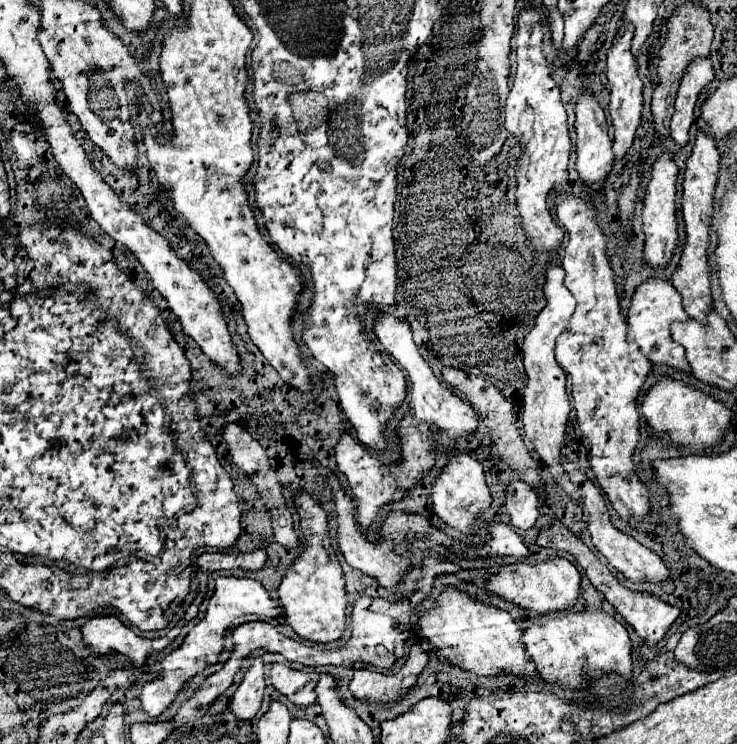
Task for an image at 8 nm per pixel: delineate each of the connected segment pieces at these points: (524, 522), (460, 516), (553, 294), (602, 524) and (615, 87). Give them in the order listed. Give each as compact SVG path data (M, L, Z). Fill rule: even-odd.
M515 481L509 483L509 493L505 497L505 507L511 517L511 525L517 529L531 529L539 517L537 509L537 495L535 491L523 483Z
M449 453L449 463L437 477L435 485L431 487L431 501L433 501L433 513L449 527L461 531L463 535L477 535L475 519L481 511L485 511L491 505L491 493L485 483L485 473L479 461L469 457L467 453L455 455Z
M551 265L547 269L547 283L545 283L545 299L547 305L539 313L535 327L527 333L525 343L523 343L523 353L525 353L525 371L529 377L529 383L525 387L525 397L523 397L523 431L533 443L535 451L543 459L545 466L551 469L559 469L561 458L563 457L563 441L565 441L565 425L569 419L569 397L565 391L565 373L555 361L555 341L567 327L567 321L575 309L575 297L567 293L567 287L563 285L563 269L557 265Z
M563 459L563 467L565 471L571 475L573 485L577 485L583 491L583 509L589 515L589 533L591 533L591 541L597 547L597 551L607 559L607 563L611 567L615 567L619 573L625 575L625 579L633 581L633 583L655 583L661 585L667 577L669 577L669 569L665 567L665 563L661 561L659 555L655 555L653 551L649 551L647 547L643 547L641 543L637 543L633 537L617 531L611 521L609 521L609 511L605 507L605 501L599 493L599 489L585 477L585 473L575 471L575 463L571 463L569 459Z
M623 25L623 29L625 29L623 35L615 37L615 43L607 55L607 79L611 83L609 111L611 111L611 121L615 127L615 137L613 137L615 161L619 161L631 147L631 143L635 139L635 131L641 123L641 111L643 111L643 95L641 95L643 85L637 75L637 61L631 53L631 25Z

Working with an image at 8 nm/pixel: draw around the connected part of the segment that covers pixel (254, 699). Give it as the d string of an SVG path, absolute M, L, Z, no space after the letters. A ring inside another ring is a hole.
M261 657L253 659L251 669L247 669L241 685L231 699L231 711L239 721L251 721L261 709L265 697L265 667Z

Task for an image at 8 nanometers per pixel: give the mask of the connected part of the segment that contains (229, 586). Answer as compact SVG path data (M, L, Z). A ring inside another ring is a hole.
M217 577L215 579L215 593L209 601L209 609L205 613L205 617L193 627L193 631L185 637L185 643L173 651L171 655L167 655L161 663L163 663L163 675L155 681L149 681L143 685L141 691L141 705L143 711L149 713L151 717L159 717L167 707L171 707L171 703L175 701L177 693L185 689L185 685L199 675L201 671L205 671L209 665L219 661L219 655L223 651L223 637L227 633L227 629L233 629L233 621L241 615L265 615L267 619L277 619L277 617L285 617L283 609L269 597L269 593L265 591L265 587L255 581L255 579L239 579L239 577Z

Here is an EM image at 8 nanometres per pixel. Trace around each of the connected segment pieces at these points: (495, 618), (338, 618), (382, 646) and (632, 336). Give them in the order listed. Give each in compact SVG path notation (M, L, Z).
M453 587L441 593L437 607L419 619L421 635L433 643L437 659L441 663L455 665L481 677L513 675L517 679L533 679L535 665L527 657L521 643L521 629L507 611L473 601L467 593Z
M307 545L303 555L287 569L287 575L277 591L281 607L287 613L287 623L295 633L313 643L331 643L343 637L345 633L345 609L347 609L347 591L341 565L323 545Z
M359 595L359 599L353 605L353 611L351 611L351 639L345 643L343 649L319 649L319 651L315 651L315 663L313 665L353 665L353 663L361 661L361 663L381 667L381 669L393 667L393 663L397 661L397 657L395 657L397 645L403 645L409 639L409 635L413 635L413 629L409 631L409 627L407 627L407 631L405 631L405 627L399 621L393 623L393 619L387 615L377 617L377 621L375 621L375 617L371 615L371 609L369 609L371 603L373 603L371 597Z
M649 279L641 287L637 287L631 299L631 307L627 313L627 323L629 323L627 339L635 341L639 349L649 357L651 363L667 365L667 367L673 367L677 371L691 375L691 367L685 359L685 349L671 339L671 331L669 331L669 325L673 321L687 321L687 319L689 317L681 305L681 297L675 291L675 287L663 279Z

